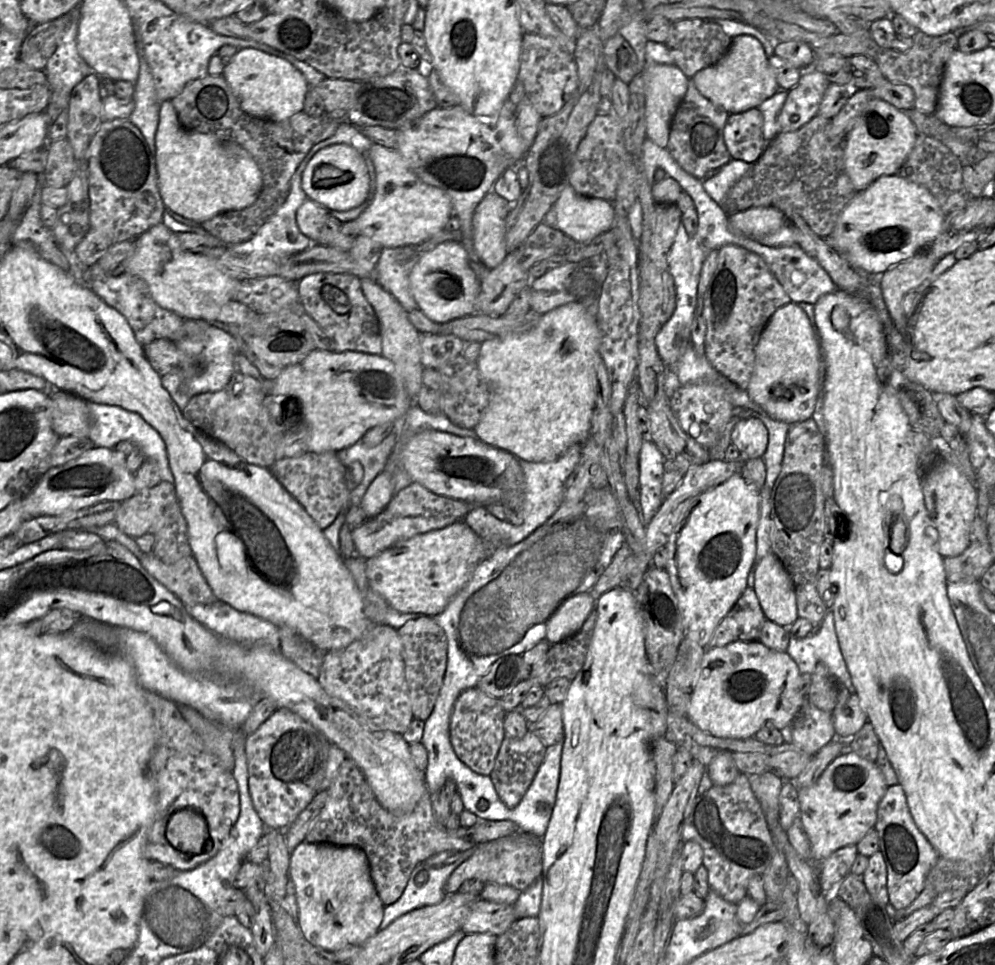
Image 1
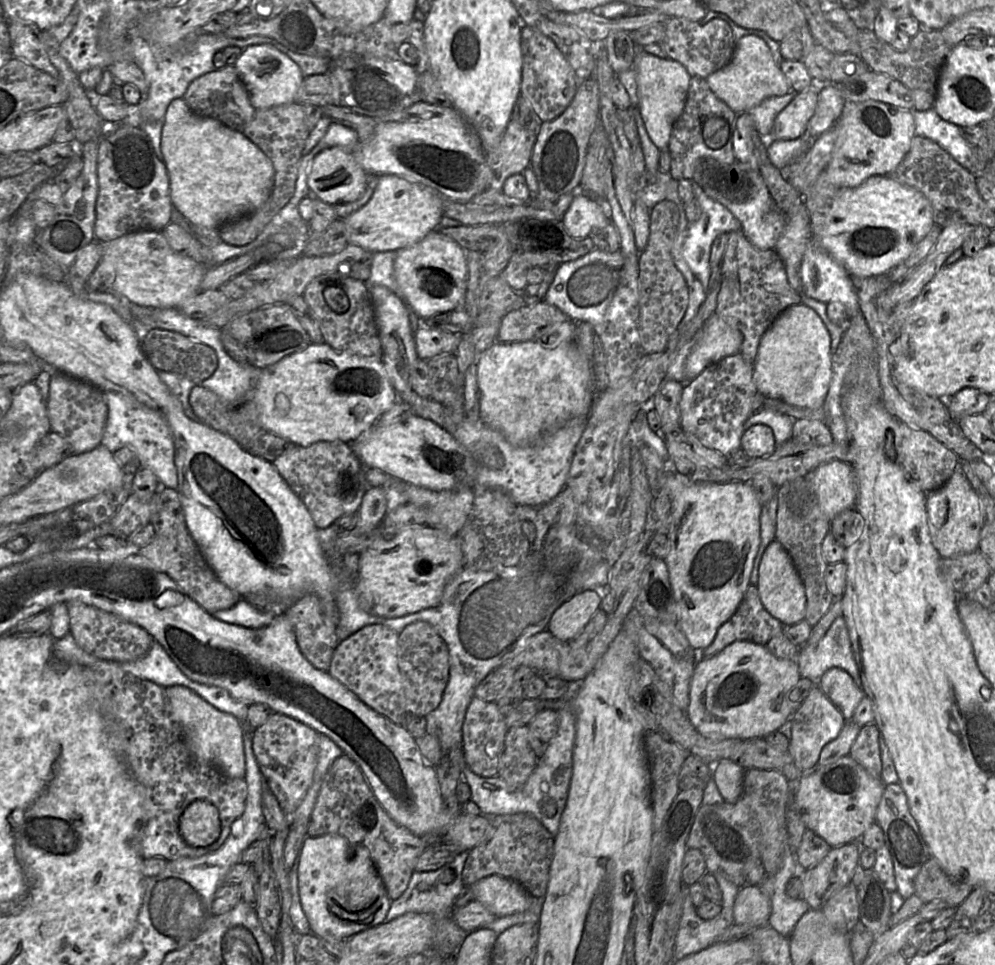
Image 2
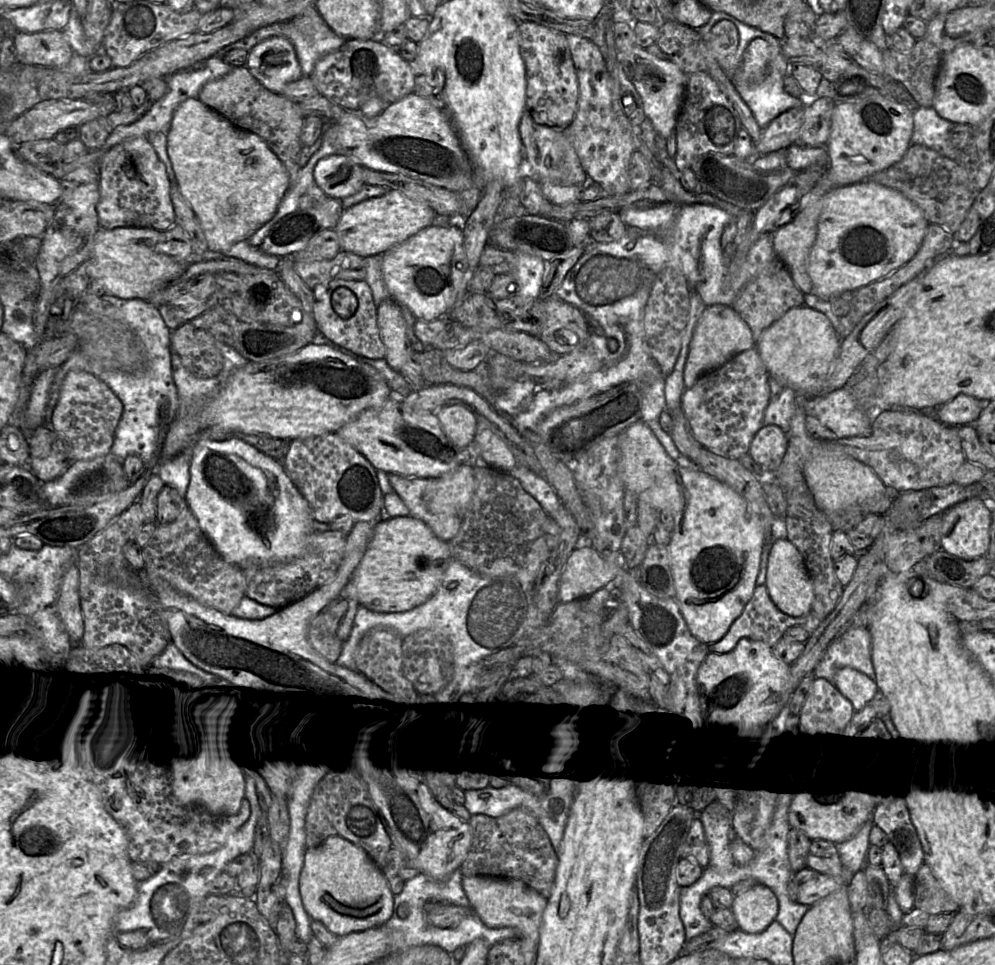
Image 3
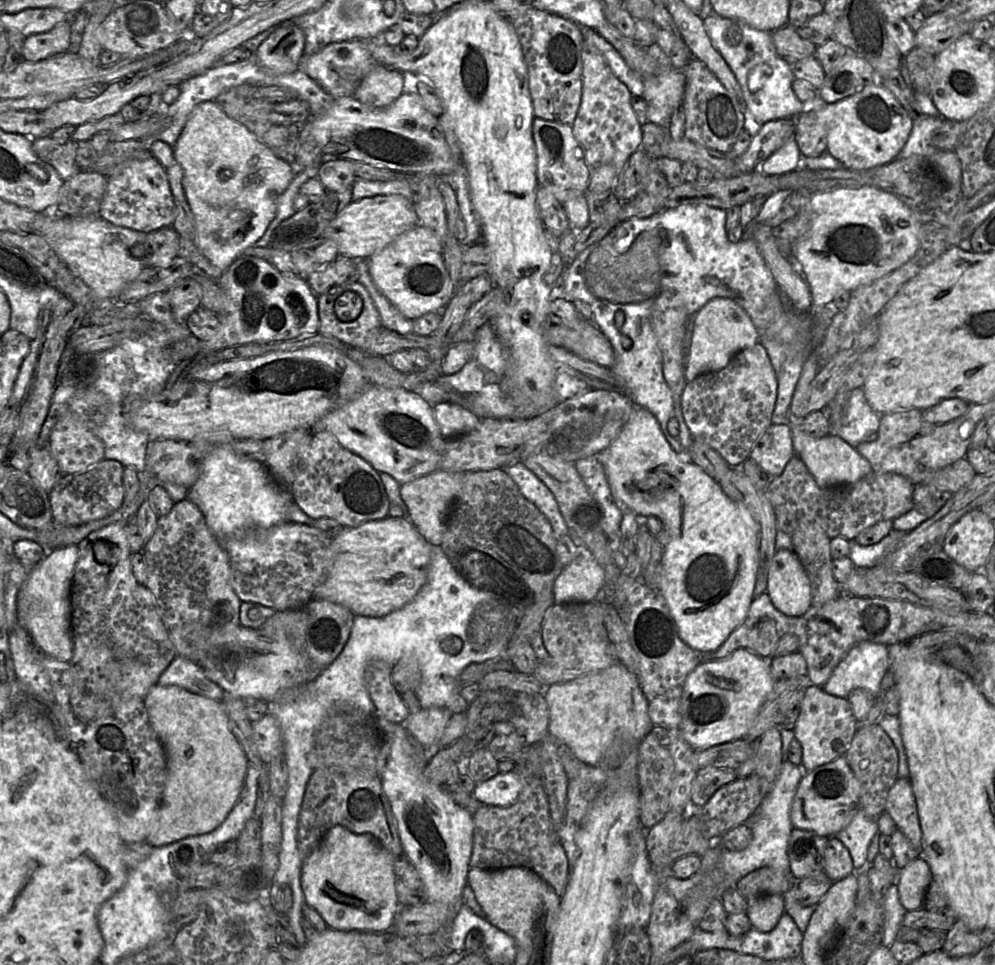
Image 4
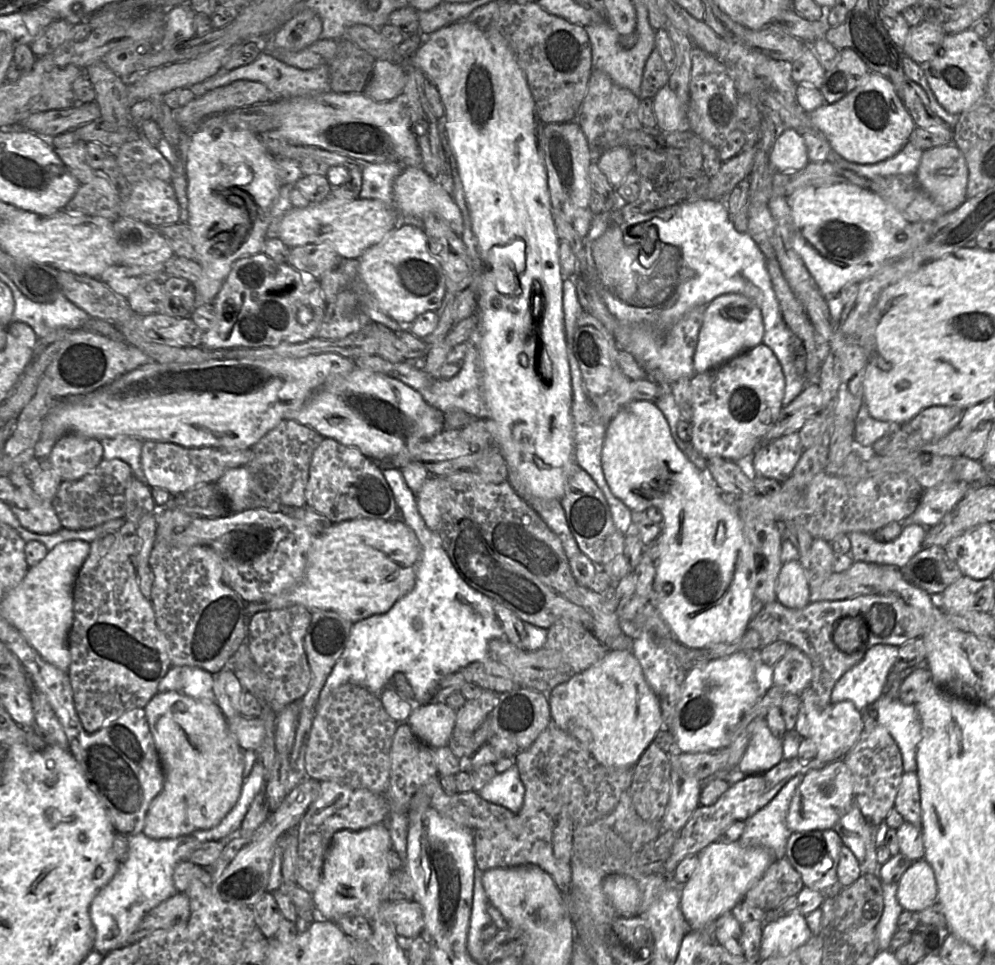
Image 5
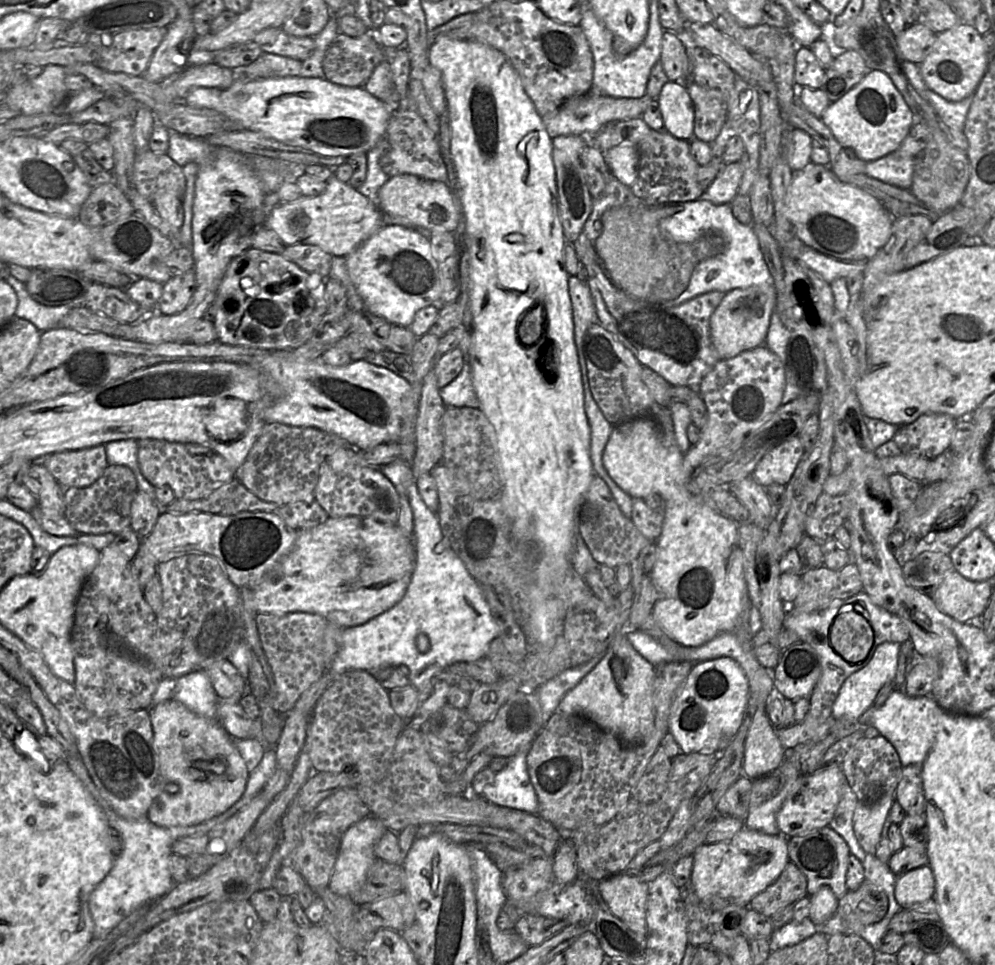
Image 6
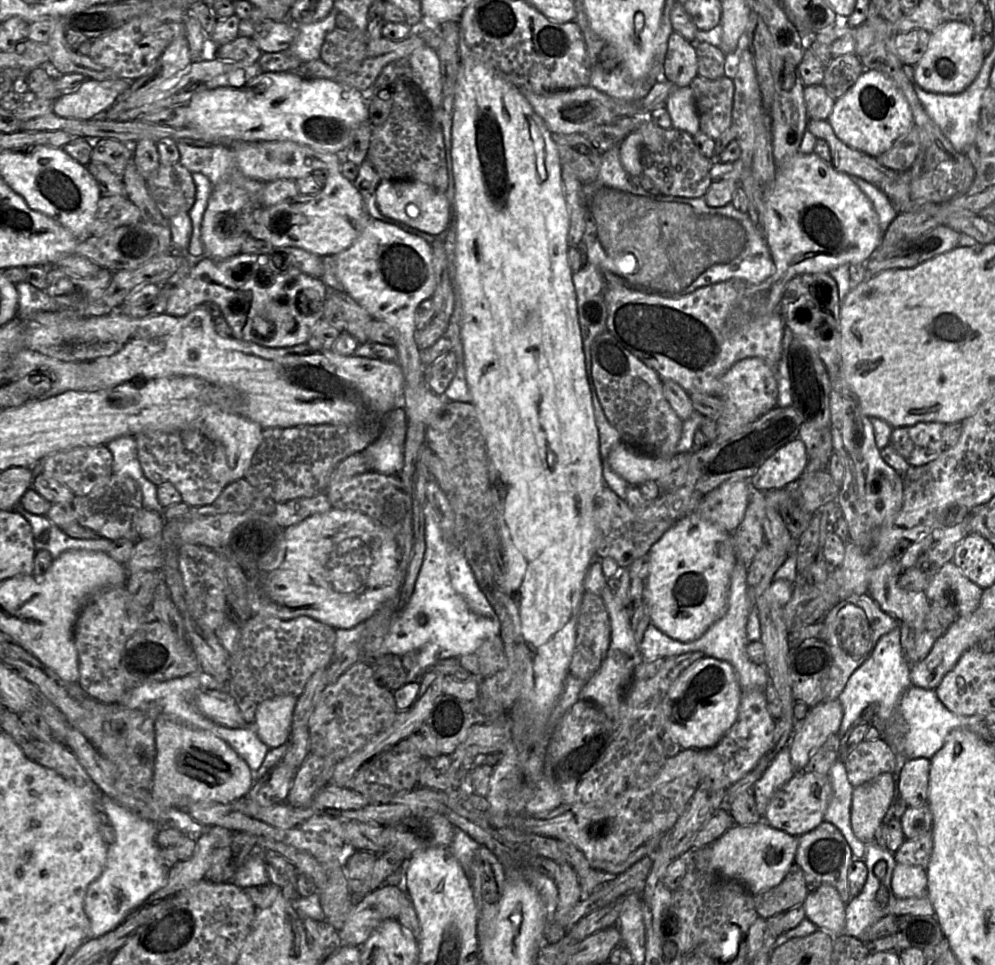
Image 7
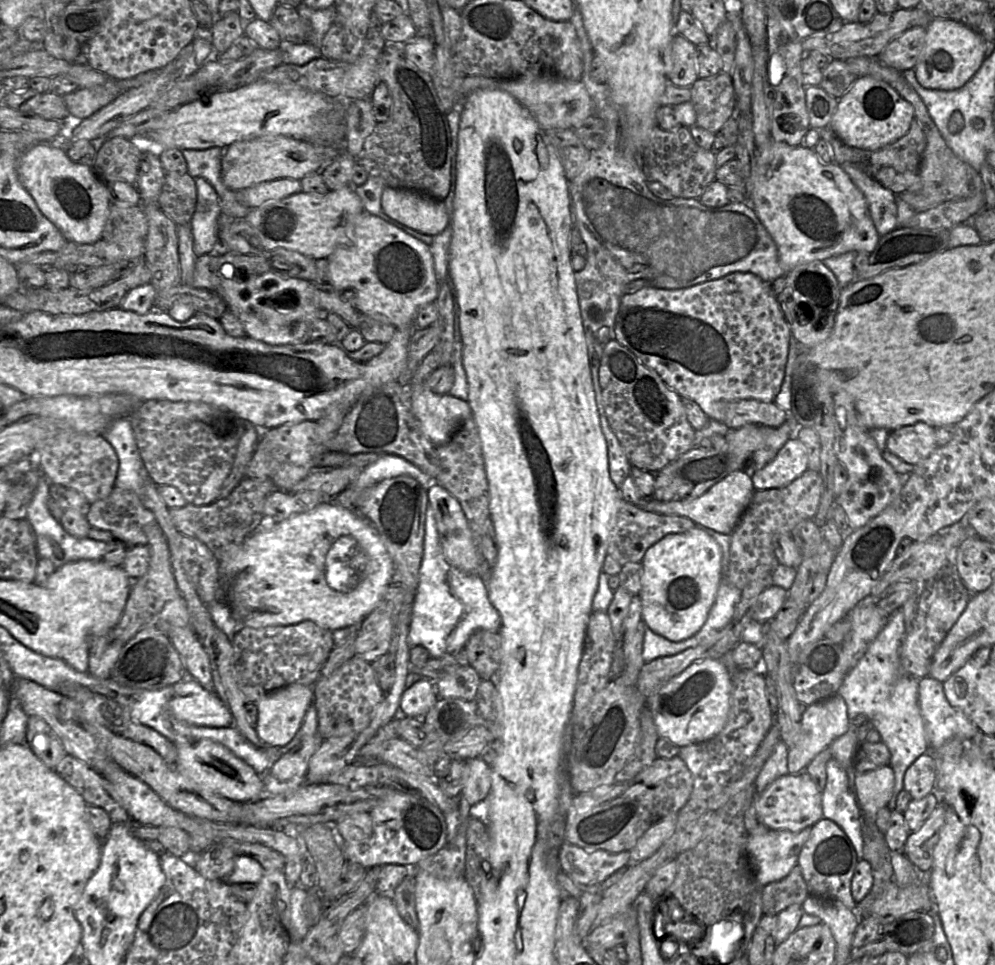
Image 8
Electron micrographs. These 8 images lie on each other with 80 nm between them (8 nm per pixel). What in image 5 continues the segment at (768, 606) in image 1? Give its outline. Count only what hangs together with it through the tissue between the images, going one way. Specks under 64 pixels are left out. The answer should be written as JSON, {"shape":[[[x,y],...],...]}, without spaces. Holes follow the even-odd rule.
{"shape":[[[799,560],[783,563],[776,584],[776,601],[791,609],[810,603],[810,586]]]}

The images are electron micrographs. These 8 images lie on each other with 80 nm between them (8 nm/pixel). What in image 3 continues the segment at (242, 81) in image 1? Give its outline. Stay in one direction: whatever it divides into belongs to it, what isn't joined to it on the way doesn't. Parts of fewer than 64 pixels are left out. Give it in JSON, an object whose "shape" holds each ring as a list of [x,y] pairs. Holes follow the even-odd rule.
{"shape":[[[274,36],[254,46],[248,55],[245,67],[268,90],[280,94],[283,88],[302,77],[296,50],[292,42],[284,36]]]}

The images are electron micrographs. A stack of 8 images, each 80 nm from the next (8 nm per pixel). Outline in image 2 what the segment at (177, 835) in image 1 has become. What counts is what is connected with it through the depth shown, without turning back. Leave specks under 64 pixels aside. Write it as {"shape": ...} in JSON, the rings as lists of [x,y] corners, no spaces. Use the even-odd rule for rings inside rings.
{"shape":[[[197,801],[189,805],[179,820],[179,833],[192,847],[211,845],[219,836],[220,822],[215,807]]]}

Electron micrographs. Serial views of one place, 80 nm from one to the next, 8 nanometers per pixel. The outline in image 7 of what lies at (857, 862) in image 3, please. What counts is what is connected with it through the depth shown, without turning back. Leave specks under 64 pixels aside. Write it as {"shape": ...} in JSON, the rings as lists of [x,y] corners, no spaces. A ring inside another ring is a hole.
{"shape":[[[838,759],[829,771],[831,797],[824,820],[836,826],[848,842],[854,859],[864,860],[866,844],[860,841],[851,827],[851,807],[854,787],[848,780],[846,768]]]}

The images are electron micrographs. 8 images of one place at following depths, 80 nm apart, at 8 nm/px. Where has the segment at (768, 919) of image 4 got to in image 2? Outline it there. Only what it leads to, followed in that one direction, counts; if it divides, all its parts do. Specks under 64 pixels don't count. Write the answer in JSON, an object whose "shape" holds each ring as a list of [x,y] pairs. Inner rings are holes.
{"shape":[[[743,885],[734,901],[733,918],[736,924],[759,928],[768,925],[771,902],[758,885]]]}

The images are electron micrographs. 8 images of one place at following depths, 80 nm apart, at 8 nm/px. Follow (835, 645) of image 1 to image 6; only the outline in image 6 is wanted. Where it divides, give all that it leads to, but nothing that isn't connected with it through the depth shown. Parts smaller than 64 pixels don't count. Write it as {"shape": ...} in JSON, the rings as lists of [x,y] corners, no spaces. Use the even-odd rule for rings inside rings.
{"shape":[[[897,642],[881,643],[870,661],[844,681],[833,704],[833,719],[859,722],[868,708],[877,708],[886,701],[890,693],[895,690],[894,679],[897,673],[900,646],[901,644]]]}

